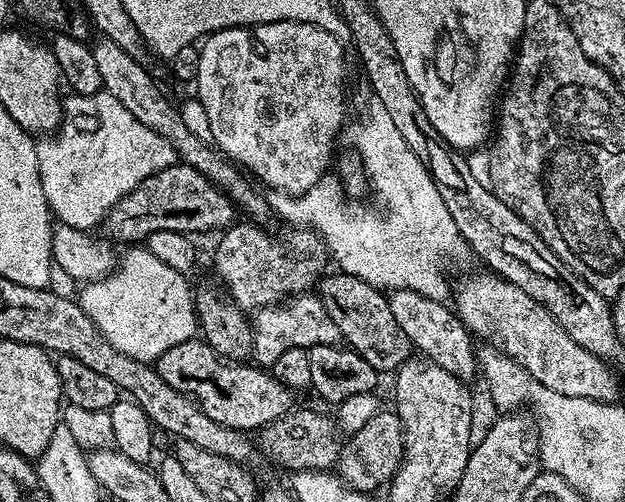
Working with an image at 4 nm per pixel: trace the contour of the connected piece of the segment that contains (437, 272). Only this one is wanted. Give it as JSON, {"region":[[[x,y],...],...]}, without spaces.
{"region":[[[366,99],[361,107],[361,123],[349,131],[349,143],[357,150],[385,215],[377,215],[373,207],[345,203],[340,181],[330,177],[322,177],[310,191],[296,197],[270,194],[269,207],[276,218],[286,219],[289,225],[317,232],[332,262],[338,263],[344,274],[359,277],[359,281],[367,281],[367,285],[389,293],[414,291],[444,300],[451,291],[445,274],[453,259],[470,258],[469,246],[459,233],[459,225],[447,213],[447,205],[439,197],[431,173],[427,173],[415,153],[406,149],[399,129],[391,125],[387,109],[383,109],[378,99]]]}

